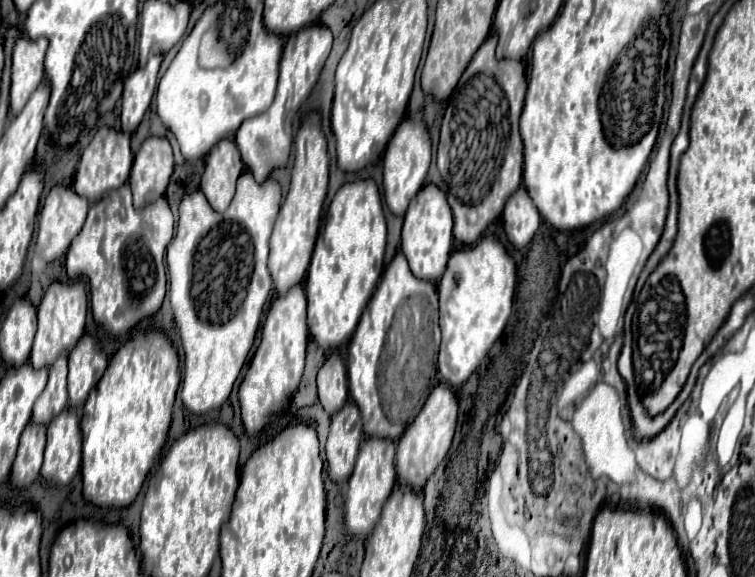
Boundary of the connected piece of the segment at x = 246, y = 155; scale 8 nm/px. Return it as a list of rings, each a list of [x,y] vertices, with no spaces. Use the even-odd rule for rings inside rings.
[[[309,25],[309,27],[299,29],[297,33],[289,35],[285,49],[283,49],[281,65],[279,65],[277,93],[275,93],[271,107],[265,113],[245,119],[241,123],[241,127],[237,129],[237,133],[235,133],[237,149],[241,153],[245,167],[253,173],[253,177],[257,181],[263,181],[265,177],[269,177],[275,167],[285,165],[289,151],[291,151],[293,135],[295,135],[293,123],[297,121],[297,111],[305,103],[309,91],[313,89],[313,85],[321,73],[321,67],[331,51],[331,43],[333,43],[333,35],[325,25]]]

